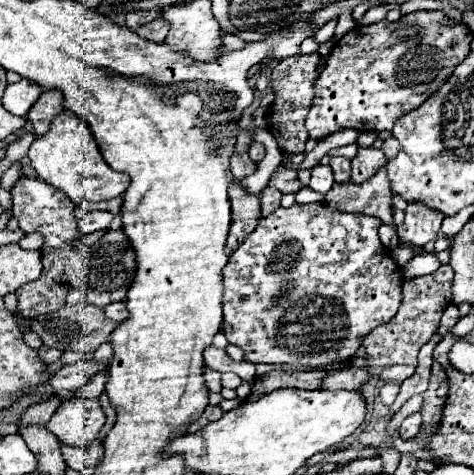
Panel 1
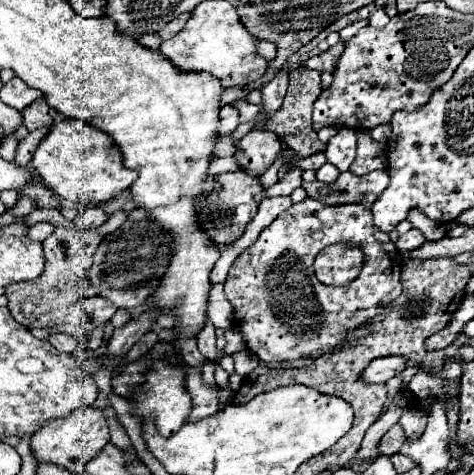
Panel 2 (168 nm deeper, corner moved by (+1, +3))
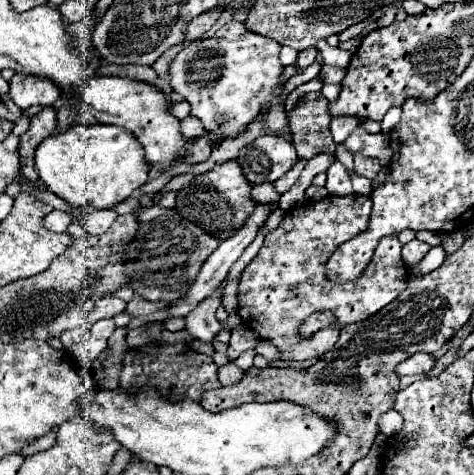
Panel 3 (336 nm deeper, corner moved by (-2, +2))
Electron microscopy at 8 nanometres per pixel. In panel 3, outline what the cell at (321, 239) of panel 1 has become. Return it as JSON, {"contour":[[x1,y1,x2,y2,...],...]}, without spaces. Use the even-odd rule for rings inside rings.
{"contour":[[326,196,318,202,304,202,284,216,280,226,268,234,258,256,246,266,240,276,238,292,238,316,260,338,280,348,282,360,312,360,326,354,340,336,346,324,366,320,390,304,404,288,408,280,408,268,402,260,402,244,398,236,384,236,374,250,364,274,352,282,334,284,326,278,326,262,334,250,346,240,356,238,368,228,372,212,370,196],[332,310,334,324,322,328,312,338,302,338,298,326,312,312]]}

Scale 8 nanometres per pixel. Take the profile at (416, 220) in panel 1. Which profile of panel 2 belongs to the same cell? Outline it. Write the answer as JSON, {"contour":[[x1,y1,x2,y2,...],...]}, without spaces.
{"contour":[[411,229,411,231,407,231,405,235,399,235,399,241,395,243,397,245,397,249,405,255,407,251,413,251,413,249,417,249,419,245,423,245,425,243,425,235,419,231,419,229]]}

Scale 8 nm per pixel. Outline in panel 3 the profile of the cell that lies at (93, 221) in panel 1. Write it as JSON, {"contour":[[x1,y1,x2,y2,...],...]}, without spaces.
{"contour":[[112,208,106,210,90,210,82,216,80,224,86,228,88,234,104,234,112,222,118,218,118,214]]}

